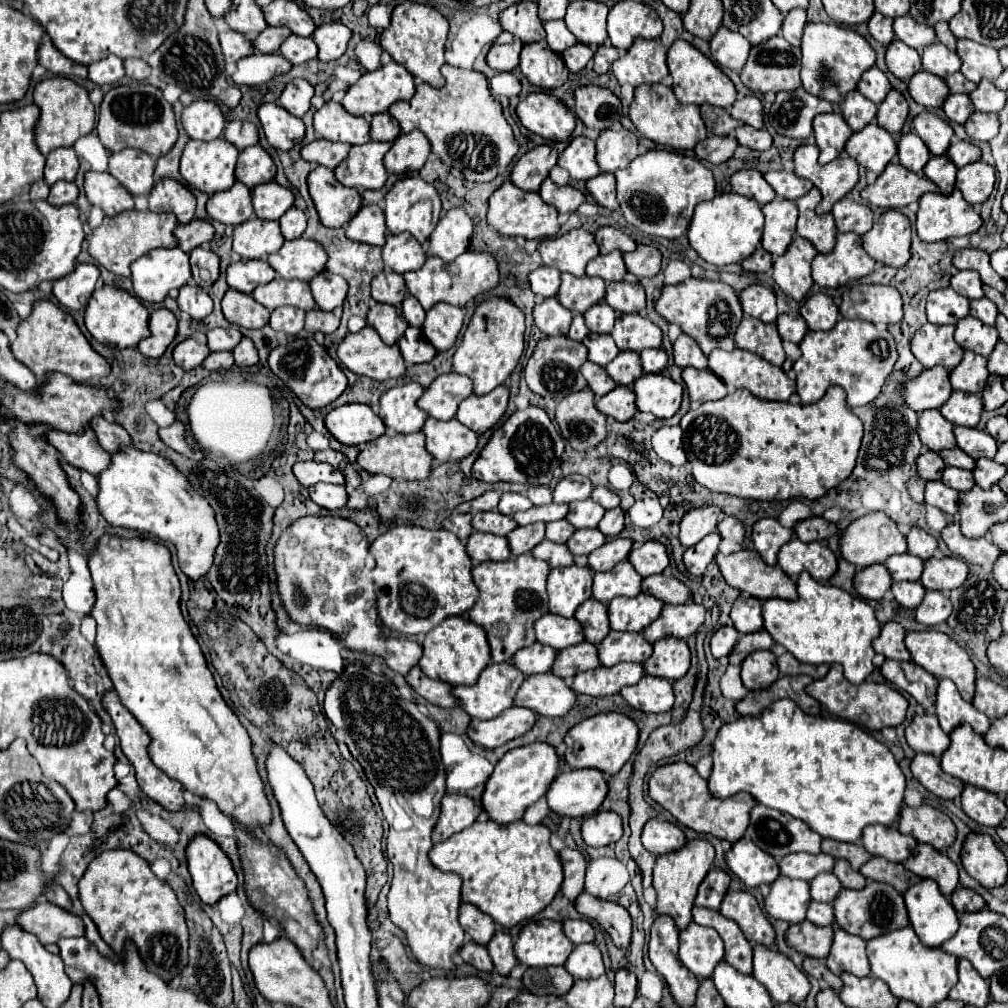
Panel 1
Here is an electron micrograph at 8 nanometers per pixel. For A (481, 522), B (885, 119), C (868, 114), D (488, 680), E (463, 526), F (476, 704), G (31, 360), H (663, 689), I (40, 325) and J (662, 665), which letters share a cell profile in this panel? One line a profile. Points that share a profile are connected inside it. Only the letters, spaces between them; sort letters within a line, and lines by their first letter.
A
B
C
D F
E
G I
H
J

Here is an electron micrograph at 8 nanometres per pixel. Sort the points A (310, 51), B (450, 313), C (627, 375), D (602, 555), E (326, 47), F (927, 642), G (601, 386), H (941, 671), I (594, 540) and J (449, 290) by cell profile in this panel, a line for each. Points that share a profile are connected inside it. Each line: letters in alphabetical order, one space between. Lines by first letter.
A
B
C
D
E
F H
G
I
J

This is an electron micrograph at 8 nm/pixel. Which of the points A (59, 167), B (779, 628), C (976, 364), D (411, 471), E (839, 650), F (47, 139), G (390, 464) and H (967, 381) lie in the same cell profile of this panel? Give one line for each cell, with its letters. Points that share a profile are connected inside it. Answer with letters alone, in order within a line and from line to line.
A
B E
C H
D G
F

